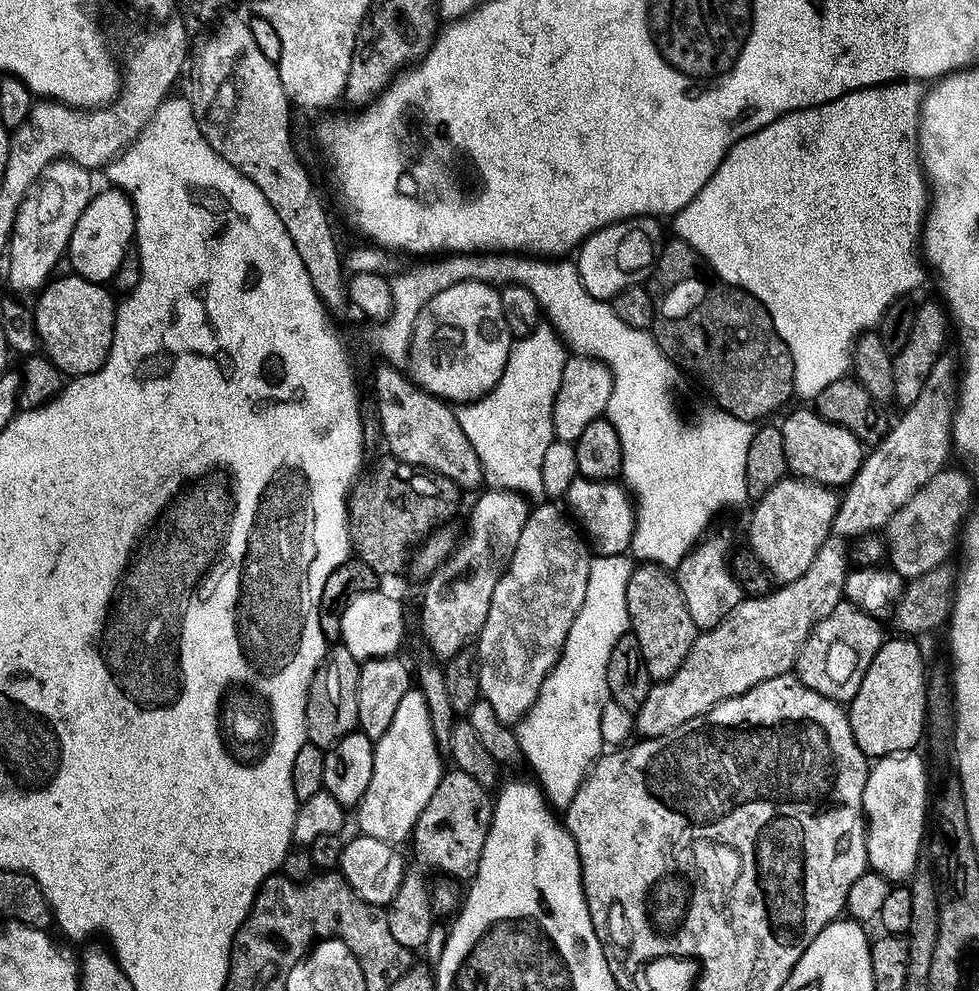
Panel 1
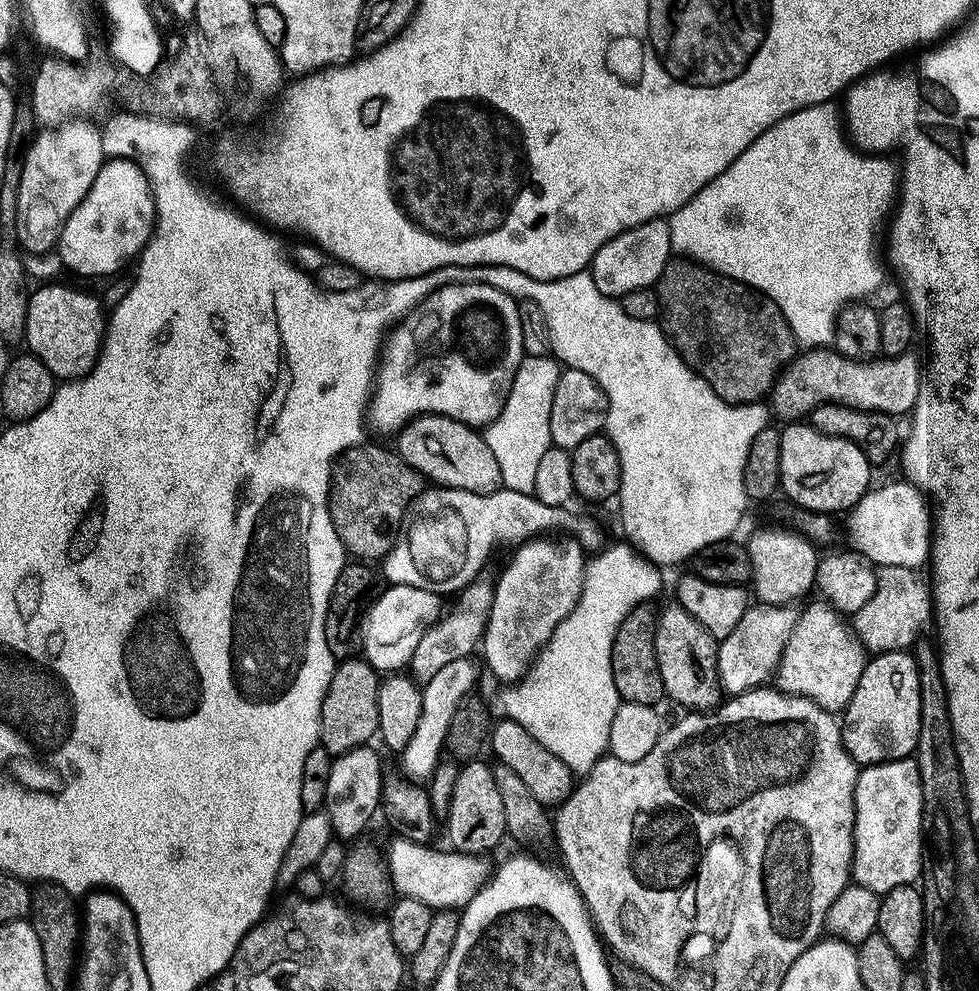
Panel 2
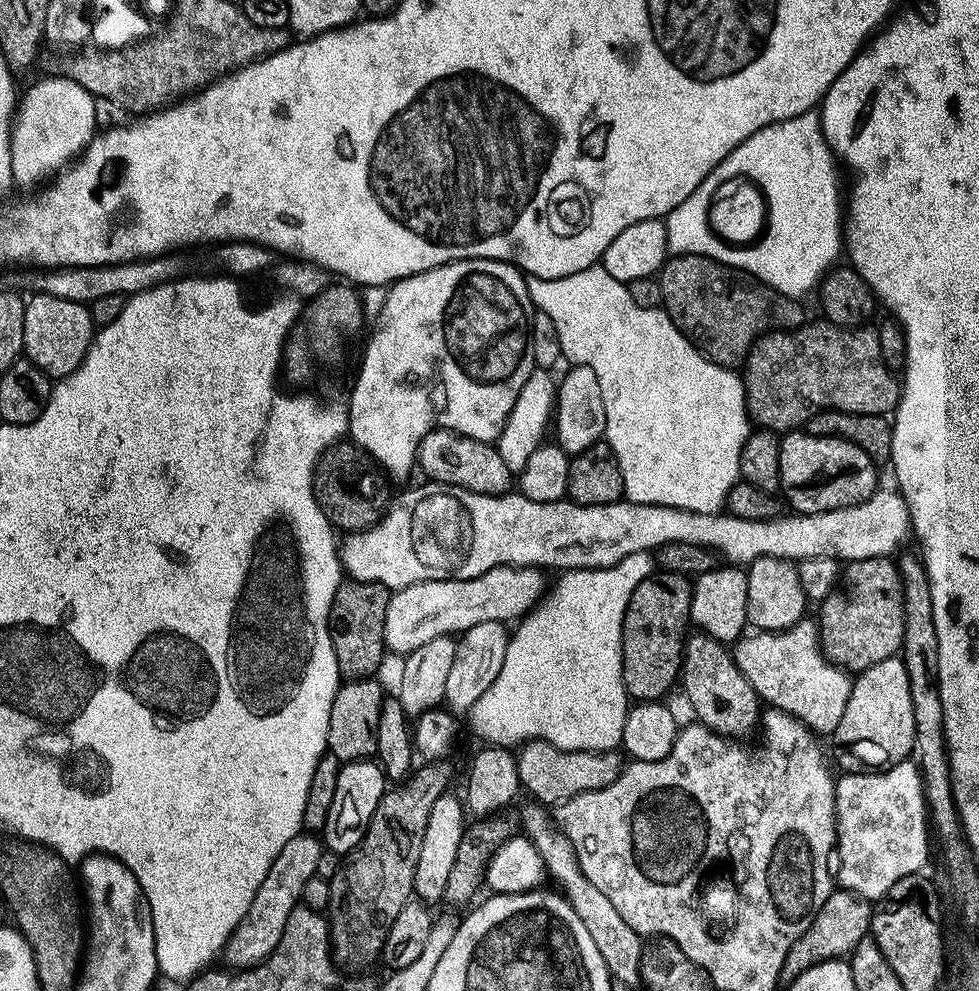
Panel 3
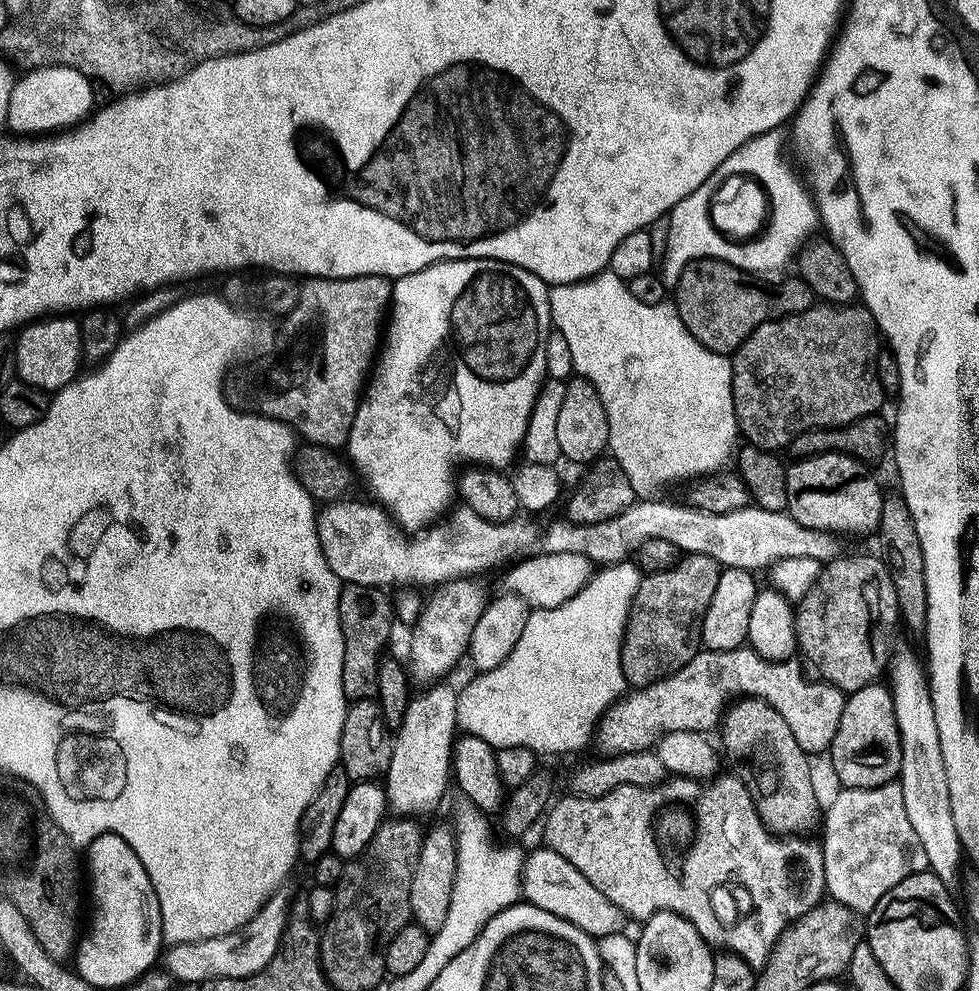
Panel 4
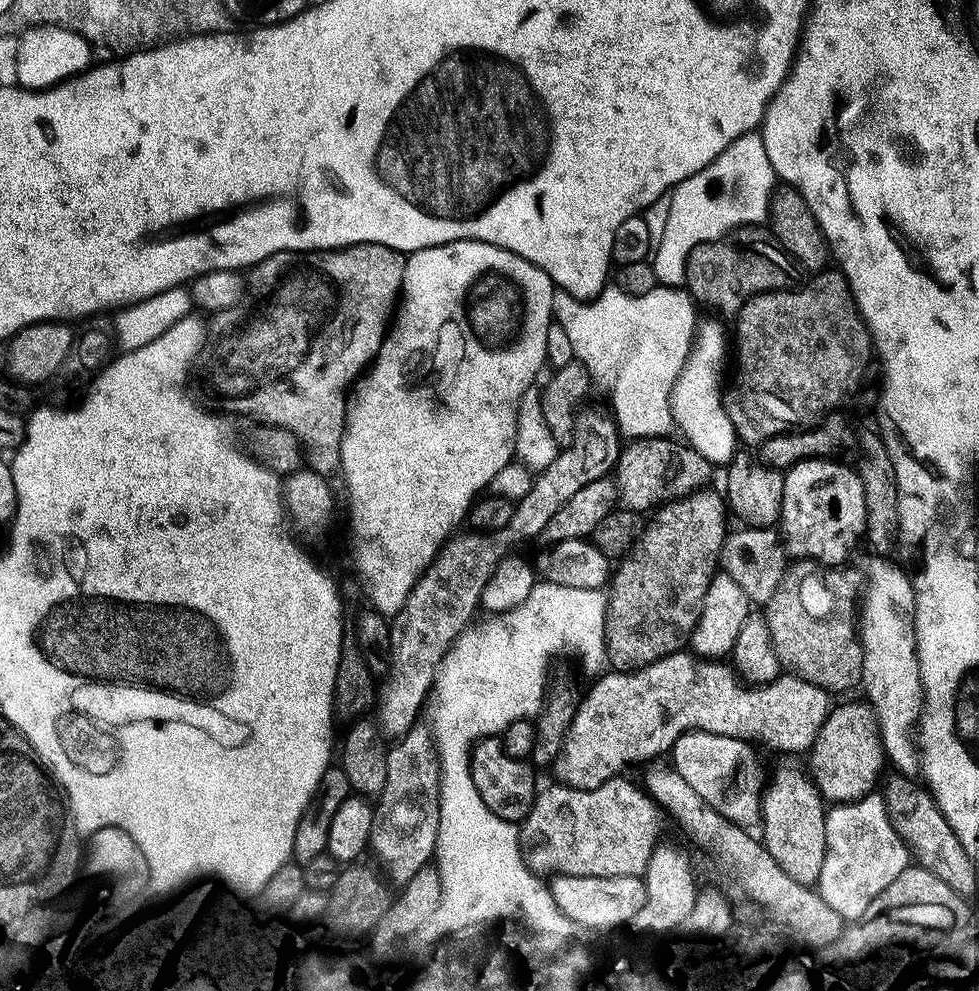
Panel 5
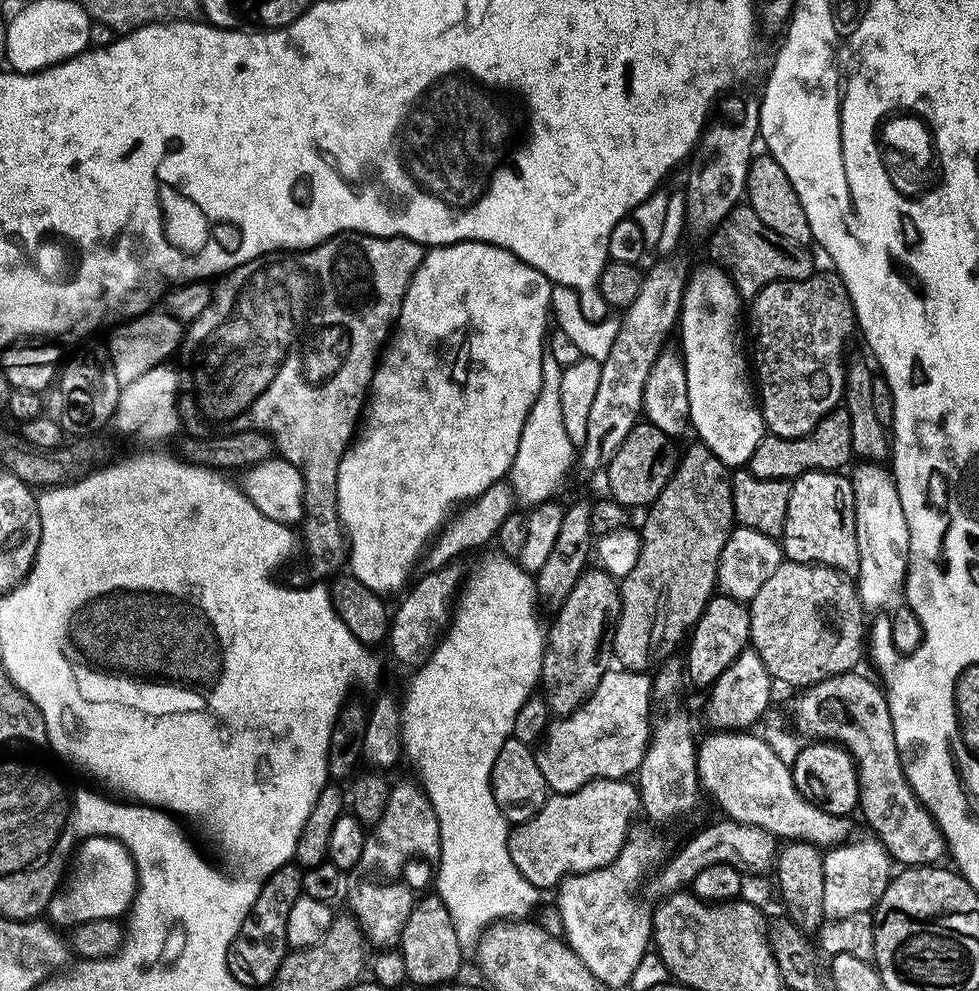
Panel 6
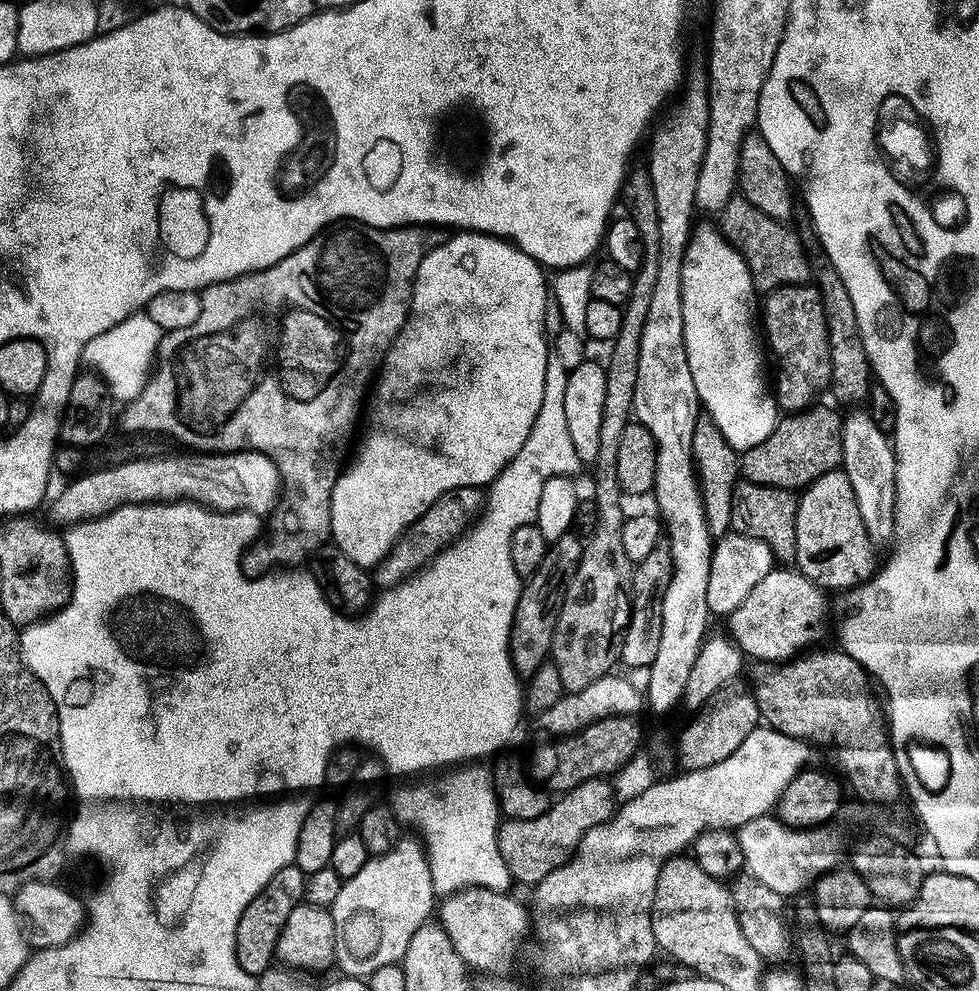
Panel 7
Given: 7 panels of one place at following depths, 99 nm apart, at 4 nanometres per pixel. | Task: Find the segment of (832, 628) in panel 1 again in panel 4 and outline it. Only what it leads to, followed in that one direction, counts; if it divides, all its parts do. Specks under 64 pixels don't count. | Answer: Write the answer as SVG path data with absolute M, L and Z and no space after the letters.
M751 646L725 652L700 650L697 656L689 655L679 668L667 676L660 677L653 684L637 687L632 690L636 692L629 691L611 704L596 725L594 744L601 748L600 752L605 757L609 757L651 749L668 732L707 733L707 728L715 729L721 723L722 709L730 698L743 694L764 700L778 710L782 719L790 722L790 728L792 724L791 735L803 742L809 753L827 753L842 718L845 693L833 684L807 680L805 669L800 669L796 663L795 659L767 660Z

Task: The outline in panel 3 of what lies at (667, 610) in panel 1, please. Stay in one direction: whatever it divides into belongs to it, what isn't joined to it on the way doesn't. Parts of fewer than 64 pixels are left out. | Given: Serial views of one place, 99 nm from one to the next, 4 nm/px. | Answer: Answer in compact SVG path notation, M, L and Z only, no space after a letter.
M695 635L687 637L682 657L682 684L684 680L684 692L696 711L695 719L725 738L750 735L760 718L760 697L740 673L733 653L725 645L713 636Z

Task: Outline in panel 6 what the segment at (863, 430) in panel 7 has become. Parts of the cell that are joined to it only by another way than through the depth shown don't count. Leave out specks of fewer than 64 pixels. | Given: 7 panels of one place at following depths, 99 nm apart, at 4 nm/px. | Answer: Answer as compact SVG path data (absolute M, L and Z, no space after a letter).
M857 463L851 469L850 479L854 490L854 522L860 559L860 571L854 576L856 591L860 593L860 603L865 609L880 608L876 610L892 614L906 600L904 580L908 577L908 551L912 541L910 512L908 516L904 509L905 497L898 494L896 477L883 463Z

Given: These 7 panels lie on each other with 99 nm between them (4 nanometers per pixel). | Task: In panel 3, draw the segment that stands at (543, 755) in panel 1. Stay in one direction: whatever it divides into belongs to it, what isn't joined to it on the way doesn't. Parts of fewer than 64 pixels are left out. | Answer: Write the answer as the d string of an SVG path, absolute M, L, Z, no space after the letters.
M635 552L612 568L573 568L561 575L552 600L515 625L501 673L472 706L470 719L484 742L513 746L543 738L568 752L621 747L630 707L622 678L622 622L633 590L653 572L653 557Z

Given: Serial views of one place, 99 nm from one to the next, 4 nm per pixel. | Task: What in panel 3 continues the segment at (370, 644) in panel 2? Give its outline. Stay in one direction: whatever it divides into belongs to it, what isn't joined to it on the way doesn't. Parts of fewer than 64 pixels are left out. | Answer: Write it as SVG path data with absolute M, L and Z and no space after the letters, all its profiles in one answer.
M505 566L478 578L431 580L393 591L388 597L384 627L387 651L407 654L418 650L418 646L426 646L426 642L434 642L439 636L463 634L480 622L515 621L533 611L545 595L543 575L545 573L536 566Z

